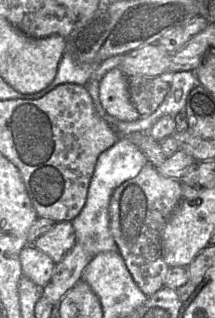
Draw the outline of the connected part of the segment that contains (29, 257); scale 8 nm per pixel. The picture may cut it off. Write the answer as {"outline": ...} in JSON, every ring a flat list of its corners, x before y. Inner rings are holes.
{"outline":[[28,244,21,250,20,261,23,276,40,287,44,287,49,282,56,265,46,253,33,244]]}

